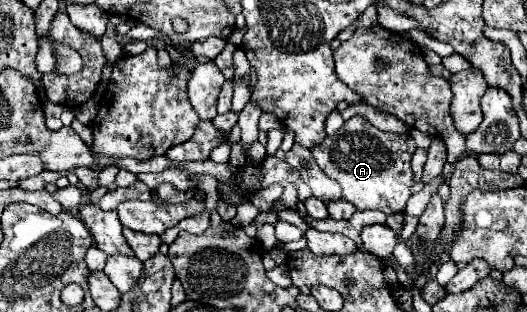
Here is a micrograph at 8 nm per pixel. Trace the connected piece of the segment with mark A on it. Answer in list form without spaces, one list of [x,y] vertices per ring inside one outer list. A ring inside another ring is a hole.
[[[354,116],[338,134],[312,146],[312,156],[318,166],[342,186],[342,198],[358,210],[380,210],[384,214],[394,214],[404,212],[406,202],[412,196],[414,172],[410,168],[410,156],[414,150],[416,142],[410,134],[382,132],[364,116]]]

